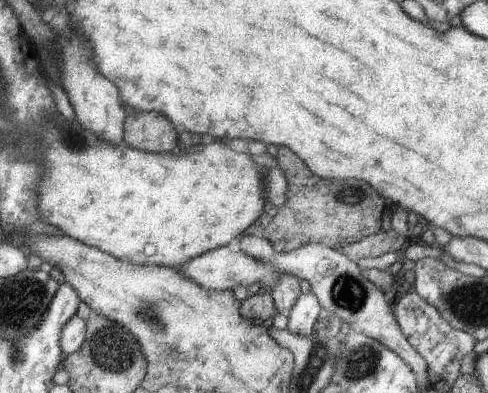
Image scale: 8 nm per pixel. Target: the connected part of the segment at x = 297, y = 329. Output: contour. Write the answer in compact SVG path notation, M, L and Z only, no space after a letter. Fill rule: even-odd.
M311 292L301 294L294 306L287 312L288 332L297 336L309 336L313 333L313 322L317 319L321 306L317 298Z

